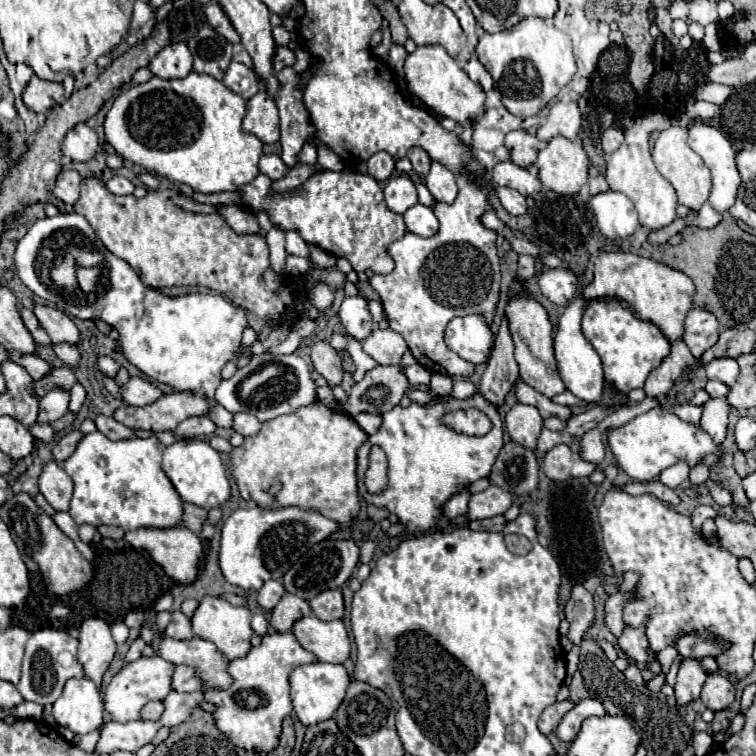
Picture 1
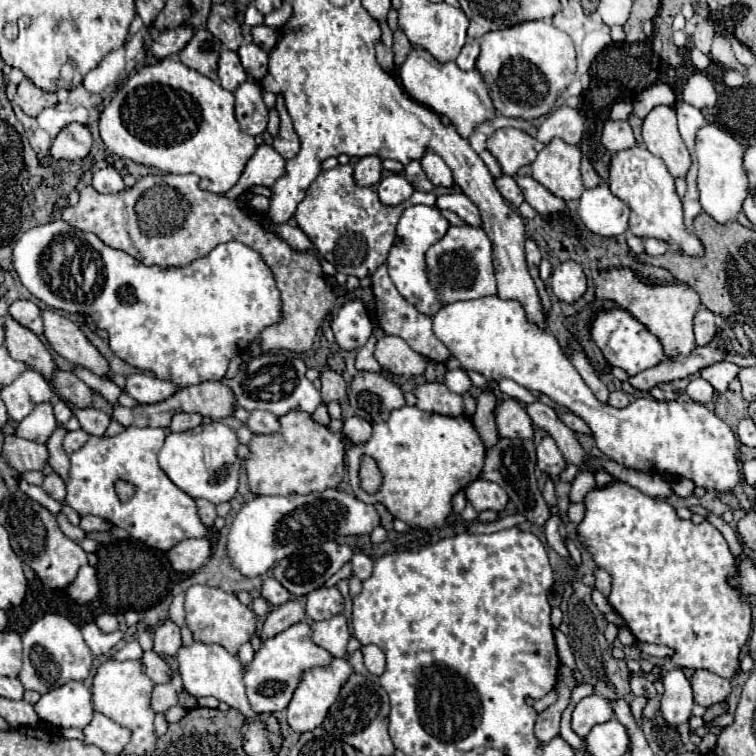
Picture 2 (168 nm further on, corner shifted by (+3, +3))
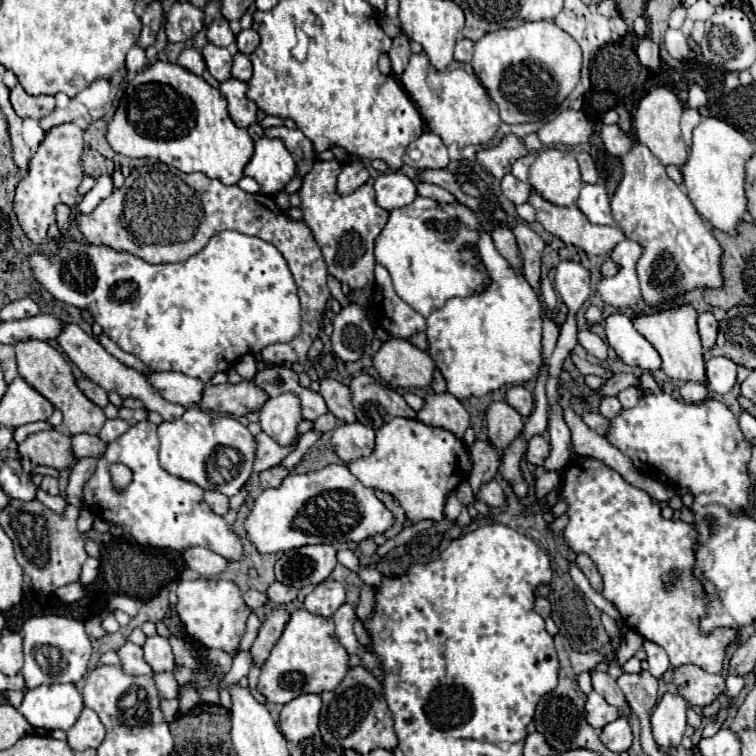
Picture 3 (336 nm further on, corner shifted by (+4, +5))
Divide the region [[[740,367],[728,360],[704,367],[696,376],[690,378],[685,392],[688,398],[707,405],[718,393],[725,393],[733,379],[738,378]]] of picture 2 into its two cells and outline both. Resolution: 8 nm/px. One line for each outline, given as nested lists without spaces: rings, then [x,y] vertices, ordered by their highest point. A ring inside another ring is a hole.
[[[725,360],[704,367],[697,375],[708,381],[715,389],[716,394],[718,394],[727,392],[731,381],[738,378],[739,371],[740,367],[738,365]]]
[[[698,375],[690,378],[690,383],[687,385],[685,392],[688,398],[696,401],[696,403],[702,403],[703,405],[707,405],[710,401],[714,400],[716,395],[713,386]]]

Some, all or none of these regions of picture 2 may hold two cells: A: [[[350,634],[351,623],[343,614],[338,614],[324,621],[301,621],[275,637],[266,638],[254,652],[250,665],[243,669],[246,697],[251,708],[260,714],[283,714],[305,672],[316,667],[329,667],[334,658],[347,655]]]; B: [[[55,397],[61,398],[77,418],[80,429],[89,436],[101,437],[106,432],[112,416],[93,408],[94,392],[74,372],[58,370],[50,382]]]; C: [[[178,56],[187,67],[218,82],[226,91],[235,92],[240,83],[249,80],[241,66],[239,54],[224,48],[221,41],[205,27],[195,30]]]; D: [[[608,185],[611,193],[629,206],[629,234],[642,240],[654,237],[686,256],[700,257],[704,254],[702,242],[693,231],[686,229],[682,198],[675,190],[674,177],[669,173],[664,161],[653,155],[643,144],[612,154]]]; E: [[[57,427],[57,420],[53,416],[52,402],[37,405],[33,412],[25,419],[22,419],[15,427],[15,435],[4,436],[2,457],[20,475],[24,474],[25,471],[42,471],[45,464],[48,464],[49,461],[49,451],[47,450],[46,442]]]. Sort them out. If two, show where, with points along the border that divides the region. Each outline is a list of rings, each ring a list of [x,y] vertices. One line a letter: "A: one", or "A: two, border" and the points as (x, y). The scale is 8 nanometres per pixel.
A: two, border (310, 621), (312, 640), (325, 648), (334, 657)
B: two, border (64, 402), (68, 400), (79, 407), (91, 406)
C: two, border (222, 46), (219, 50), (216, 65), (218, 81)
D: one
E: two, border (15, 435), (42, 441), (45, 444)

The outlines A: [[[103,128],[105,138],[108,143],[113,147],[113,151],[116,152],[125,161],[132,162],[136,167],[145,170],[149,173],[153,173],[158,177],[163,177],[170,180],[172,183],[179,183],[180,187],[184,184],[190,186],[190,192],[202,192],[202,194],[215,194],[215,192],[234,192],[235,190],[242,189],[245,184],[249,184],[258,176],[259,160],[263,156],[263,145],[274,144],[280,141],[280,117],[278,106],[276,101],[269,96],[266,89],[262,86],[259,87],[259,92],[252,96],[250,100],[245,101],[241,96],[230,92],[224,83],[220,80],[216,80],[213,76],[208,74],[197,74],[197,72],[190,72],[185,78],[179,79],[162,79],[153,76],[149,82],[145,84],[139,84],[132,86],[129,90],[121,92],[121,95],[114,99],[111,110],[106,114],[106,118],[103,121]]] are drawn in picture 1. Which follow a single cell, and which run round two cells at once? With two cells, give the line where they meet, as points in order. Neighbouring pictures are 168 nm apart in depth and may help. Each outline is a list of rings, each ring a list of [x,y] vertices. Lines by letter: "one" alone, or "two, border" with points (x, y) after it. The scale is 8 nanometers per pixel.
A: two, border (246, 101), (246, 113), (241, 127), (245, 131), (253, 133), (263, 144)

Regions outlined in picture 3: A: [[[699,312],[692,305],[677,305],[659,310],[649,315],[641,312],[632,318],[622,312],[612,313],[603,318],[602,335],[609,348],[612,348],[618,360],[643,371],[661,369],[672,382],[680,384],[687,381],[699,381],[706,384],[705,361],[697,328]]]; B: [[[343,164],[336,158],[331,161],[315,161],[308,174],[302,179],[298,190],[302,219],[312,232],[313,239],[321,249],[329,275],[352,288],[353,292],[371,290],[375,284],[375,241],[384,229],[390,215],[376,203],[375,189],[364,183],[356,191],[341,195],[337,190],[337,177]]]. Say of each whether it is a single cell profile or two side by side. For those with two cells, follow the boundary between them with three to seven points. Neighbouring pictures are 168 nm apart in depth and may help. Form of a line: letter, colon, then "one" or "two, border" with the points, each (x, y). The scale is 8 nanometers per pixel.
A: two, border (631, 318), (632, 325), (658, 353), (661, 368)
B: one

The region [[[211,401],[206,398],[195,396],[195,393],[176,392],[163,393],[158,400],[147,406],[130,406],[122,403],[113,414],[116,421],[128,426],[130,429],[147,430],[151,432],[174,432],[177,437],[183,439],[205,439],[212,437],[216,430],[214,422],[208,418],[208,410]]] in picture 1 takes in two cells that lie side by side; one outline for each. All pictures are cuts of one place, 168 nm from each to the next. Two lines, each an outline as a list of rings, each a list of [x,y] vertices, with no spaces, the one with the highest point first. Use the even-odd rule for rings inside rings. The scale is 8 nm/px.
[[[173,391],[163,393],[163,396],[147,406],[122,403],[113,417],[130,429],[174,432],[186,418],[207,415],[211,403],[206,398],[195,396],[195,393]]]
[[[208,415],[191,416],[180,422],[174,430],[174,435],[183,437],[183,439],[205,439],[212,437],[216,430],[214,422],[208,418]]]

